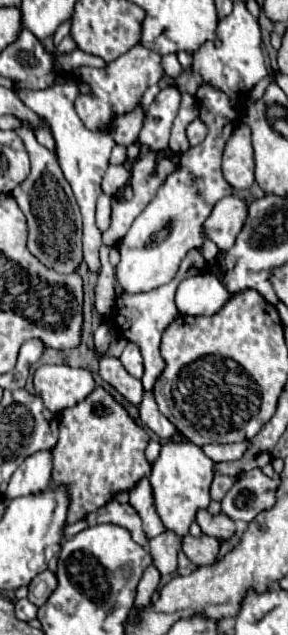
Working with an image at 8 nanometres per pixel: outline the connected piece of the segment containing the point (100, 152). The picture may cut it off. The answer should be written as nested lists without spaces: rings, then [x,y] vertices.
[[[65,82],[65,84],[57,84],[45,90],[19,90],[17,96],[25,102],[25,106],[29,106],[53,132],[55,138],[55,156],[57,162],[67,178],[67,182],[73,188],[73,194],[77,198],[77,204],[81,208],[81,216],[83,216],[83,254],[85,254],[85,262],[89,266],[91,272],[99,274],[101,272],[101,262],[99,262],[99,248],[101,248],[101,230],[95,224],[95,202],[97,196],[101,194],[101,178],[107,170],[109,164],[109,154],[111,148],[115,146],[115,140],[111,138],[111,134],[107,130],[89,130],[85,128],[85,124],[79,120],[73,102],[79,96],[79,88],[75,82]]]

